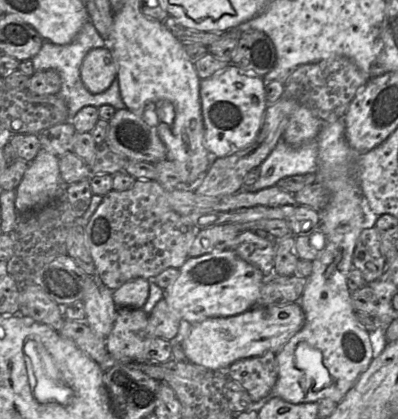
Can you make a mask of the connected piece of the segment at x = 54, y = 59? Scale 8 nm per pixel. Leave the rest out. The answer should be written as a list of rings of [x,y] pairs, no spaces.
[[[89,20],[83,25],[72,42],[65,45],[59,45],[44,40],[40,51],[32,58],[35,72],[53,69],[60,75],[61,88],[55,95],[59,95],[68,107],[69,120],[67,122],[70,122],[71,119],[74,118],[75,115],[85,106],[94,106],[99,108],[102,105],[110,105],[116,110],[126,108],[120,95],[119,82],[117,78],[106,91],[100,94],[90,93],[82,82],[81,66],[85,56],[91,50],[103,47],[106,47],[106,40],[99,35],[93,23]]]

